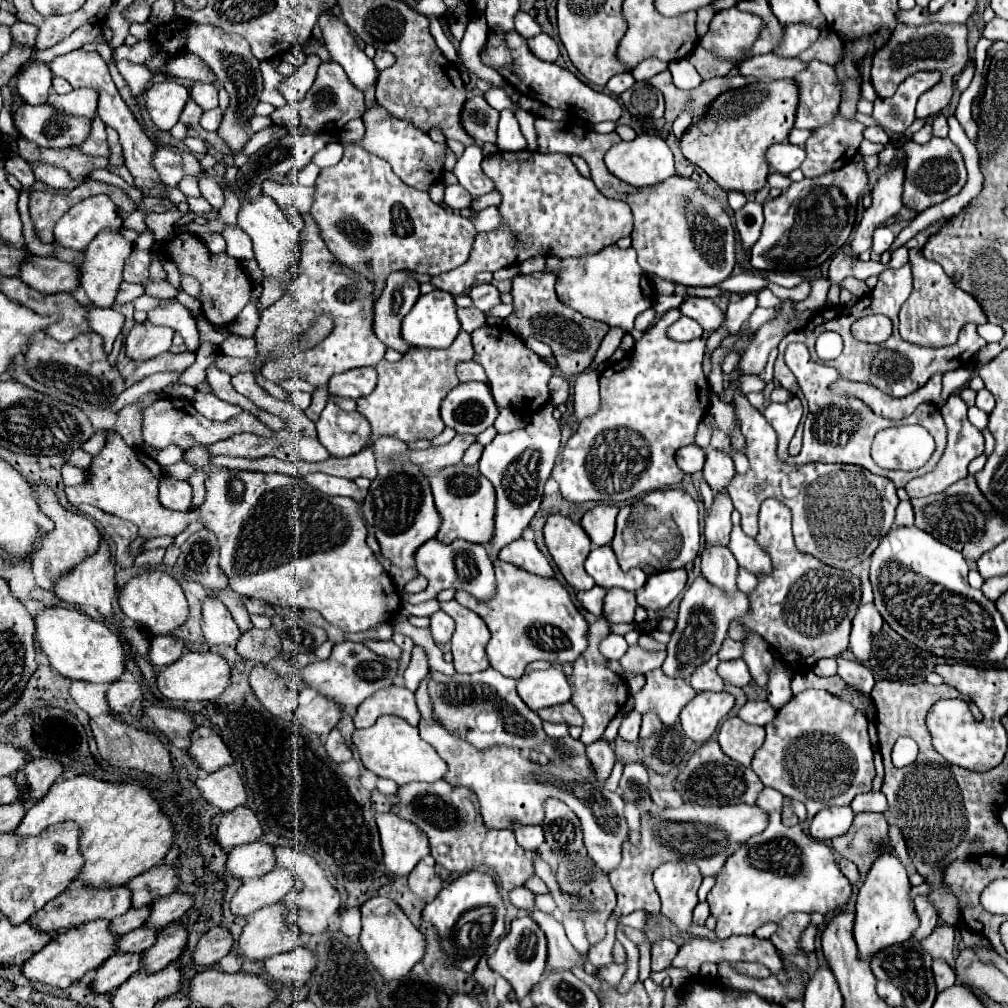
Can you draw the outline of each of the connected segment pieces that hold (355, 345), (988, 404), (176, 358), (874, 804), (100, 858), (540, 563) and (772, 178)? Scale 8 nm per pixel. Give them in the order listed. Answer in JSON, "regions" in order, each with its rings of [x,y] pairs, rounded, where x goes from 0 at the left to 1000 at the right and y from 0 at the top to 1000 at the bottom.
{"regions":[[[[302,212],[302,220],[304,224],[302,224],[302,230],[298,232],[300,254],[298,254],[298,264],[296,264],[290,288],[284,290],[278,298],[274,298],[265,306],[266,308],[260,310],[252,335],[255,346],[267,348],[273,344],[277,334],[286,332],[288,340],[290,336],[308,326],[310,318],[315,314],[313,312],[327,310],[331,313],[333,323],[329,331],[321,339],[317,339],[312,347],[304,347],[292,355],[264,359],[260,363],[260,373],[268,379],[280,379],[282,375],[296,373],[308,379],[310,383],[319,383],[319,381],[325,381],[329,371],[341,369],[345,365],[355,365],[355,363],[365,363],[365,361],[373,363],[373,359],[381,355],[383,343],[373,335],[369,327],[369,308],[373,300],[369,280],[361,276],[359,272],[355,272],[353,268],[343,266],[335,258],[329,256],[308,212]]],[[[975,385],[972,389],[969,389],[967,402],[978,407],[978,410],[981,411],[987,404],[987,395],[980,387]]],[[[167,348],[147,358],[137,359],[134,369],[124,376],[124,383],[127,385],[144,374],[165,367],[169,369],[183,369],[192,357],[194,357],[194,351],[192,349],[172,351]]],[[[863,784],[861,788],[853,788],[845,794],[845,804],[847,806],[877,806],[879,804],[879,792],[877,786],[867,786]]],[[[73,770],[69,774],[54,776],[48,788],[26,804],[26,810],[16,821],[16,827],[18,829],[40,829],[46,821],[58,819],[60,815],[73,815],[79,821],[77,835],[79,835],[79,847],[83,849],[83,859],[79,867],[73,871],[73,875],[79,875],[87,881],[123,879],[131,871],[147,865],[151,859],[159,857],[159,853],[165,849],[171,837],[171,827],[173,827],[169,813],[161,808],[161,804],[157,802],[157,796],[147,788],[145,782],[139,782],[135,778],[101,776],[89,770]]],[[[520,534],[516,538],[508,538],[500,542],[500,546],[496,546],[496,556],[506,558],[536,573],[550,573],[550,565],[546,558],[540,554],[540,550],[532,544],[530,538],[524,538]]],[[[762,173],[762,183],[764,183],[764,187],[772,187],[772,188],[782,188],[782,185],[786,183],[784,181],[784,177],[782,175],[776,175],[776,173]]]]}

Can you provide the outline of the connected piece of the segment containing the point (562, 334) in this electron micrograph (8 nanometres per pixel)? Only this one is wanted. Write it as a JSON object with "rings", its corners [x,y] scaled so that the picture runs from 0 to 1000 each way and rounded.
{"rings":[[[544,268],[530,270],[524,274],[520,274],[520,272],[512,274],[510,288],[508,288],[510,308],[504,315],[500,315],[500,323],[504,323],[504,327],[508,327],[508,331],[512,331],[518,337],[532,335],[532,337],[544,341],[550,349],[554,371],[560,375],[565,375],[569,371],[577,371],[579,367],[583,367],[597,335],[601,333],[601,329],[605,325],[595,317],[581,315],[581,313],[573,312],[571,308],[560,304],[552,296],[550,282],[552,282],[552,272],[548,272]]]}

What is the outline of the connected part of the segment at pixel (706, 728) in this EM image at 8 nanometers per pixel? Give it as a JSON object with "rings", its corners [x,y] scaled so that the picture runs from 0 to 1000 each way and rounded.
{"rings":[[[692,687],[675,706],[679,728],[692,738],[702,736],[726,700],[728,690],[722,687]]]}

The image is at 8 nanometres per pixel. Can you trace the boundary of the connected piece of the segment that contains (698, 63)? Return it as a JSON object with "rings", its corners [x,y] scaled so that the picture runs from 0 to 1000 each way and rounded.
{"rings":[[[692,46],[685,56],[683,60],[688,63],[688,67],[692,69],[692,73],[698,77],[698,79],[704,79],[708,75],[722,75],[724,69],[728,67],[728,62],[724,60],[718,60],[718,58],[712,58],[708,56],[706,52],[698,50],[696,46]]]}

